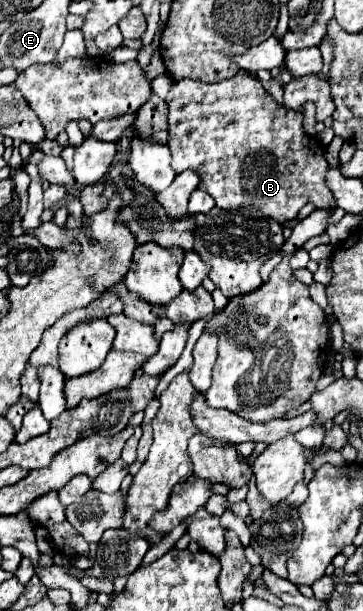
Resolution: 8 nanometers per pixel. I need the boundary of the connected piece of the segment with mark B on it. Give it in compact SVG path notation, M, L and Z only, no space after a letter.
M240 72L238 76L216 84L190 78L178 80L168 92L166 104L170 106L168 148L172 152L172 168L176 172L182 172L186 168L200 172L200 188L216 200L218 208L256 208L266 216L274 218L276 222L284 224L288 220L294 220L304 204L312 202L318 208L326 208L332 200L332 192L326 186L328 162L322 142L314 136L308 136L302 128L304 116L298 110L288 110L286 106L278 104L262 88L256 76Z

